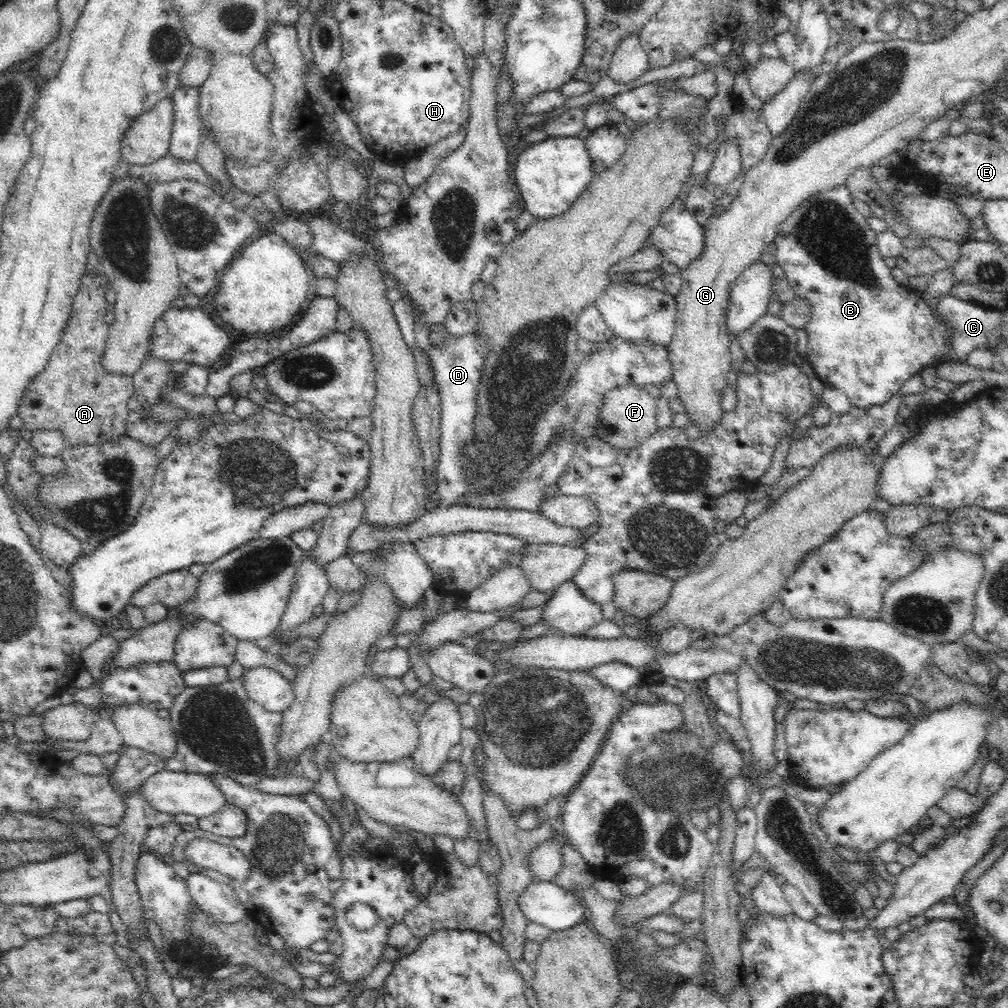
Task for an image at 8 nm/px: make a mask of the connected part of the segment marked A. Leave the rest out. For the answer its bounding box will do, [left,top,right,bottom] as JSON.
[16,270,135,446]

